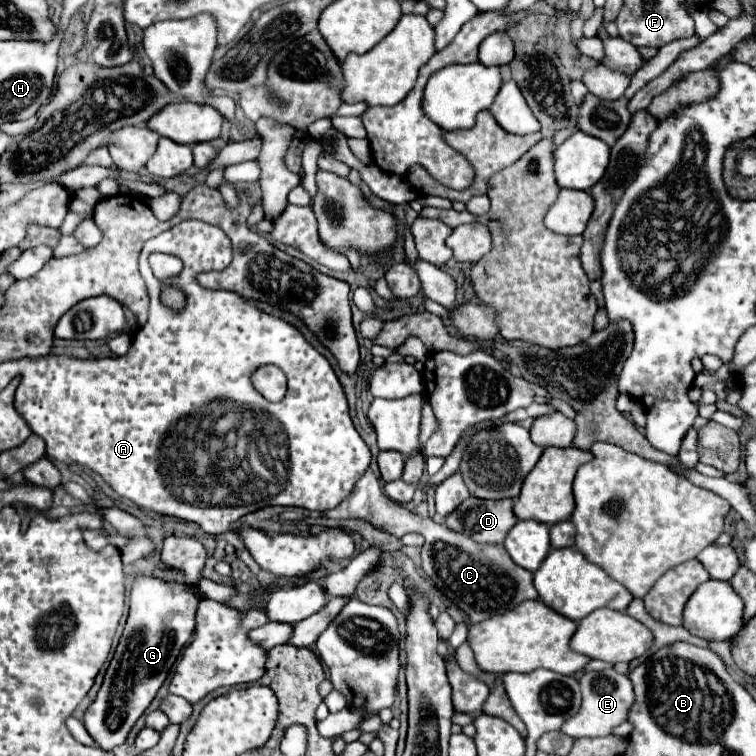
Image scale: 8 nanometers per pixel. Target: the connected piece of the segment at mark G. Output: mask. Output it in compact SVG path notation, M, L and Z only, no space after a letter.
M153 575L135 577L129 593L129 617L123 635L109 669L105 671L97 699L83 717L87 733L101 749L111 751L115 745L125 743L127 733L153 701L177 655L195 631L195 613L199 601L201 595L197 587L177 581L163 581Z

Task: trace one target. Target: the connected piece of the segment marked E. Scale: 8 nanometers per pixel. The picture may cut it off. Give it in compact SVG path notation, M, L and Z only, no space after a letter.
M605 669L605 671L585 671L579 679L581 683L581 693L583 693L583 703L581 709L575 717L571 717L561 731L567 733L573 739L579 737L607 737L613 733L615 727L619 727L623 721L627 721L629 709L635 701L633 693L633 683L627 675L617 673L615 669Z

